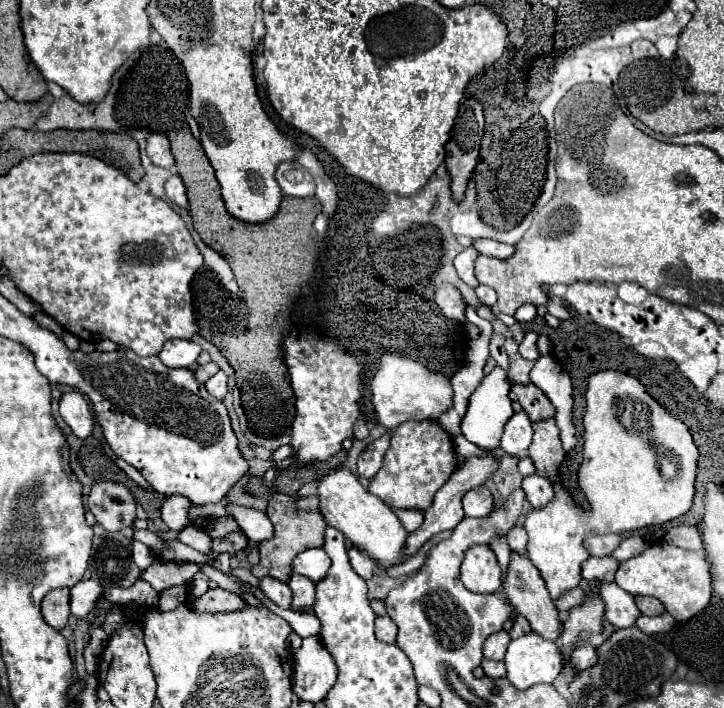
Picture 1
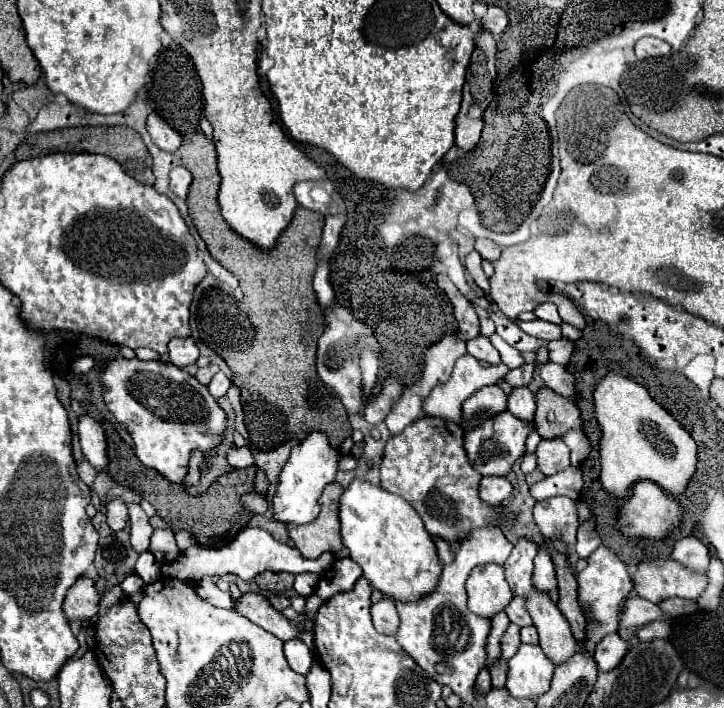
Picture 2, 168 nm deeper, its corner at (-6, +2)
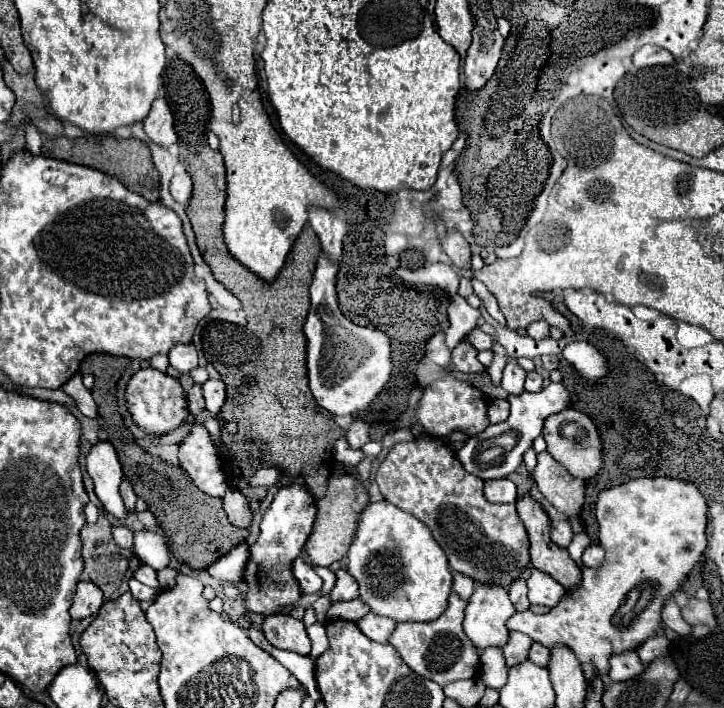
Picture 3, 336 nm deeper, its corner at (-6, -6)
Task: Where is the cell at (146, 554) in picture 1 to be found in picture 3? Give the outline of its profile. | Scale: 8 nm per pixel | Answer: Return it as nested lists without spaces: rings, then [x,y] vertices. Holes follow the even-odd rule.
[[[142,564],[136,572],[134,572],[134,578],[146,586],[152,586],[152,588],[158,588],[158,578],[156,578],[156,570],[150,570],[150,566]]]

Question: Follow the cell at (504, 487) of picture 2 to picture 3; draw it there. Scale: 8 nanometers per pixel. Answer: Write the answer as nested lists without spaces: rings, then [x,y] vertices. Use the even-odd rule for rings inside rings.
[[[508,478],[502,480],[486,480],[484,496],[494,504],[508,504],[516,500],[516,486]]]

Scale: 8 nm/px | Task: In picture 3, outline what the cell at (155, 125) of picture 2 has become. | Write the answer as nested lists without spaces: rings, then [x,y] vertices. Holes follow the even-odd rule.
[[[164,96],[154,100],[152,110],[144,120],[144,130],[160,146],[172,146],[178,140],[174,132],[174,116]]]

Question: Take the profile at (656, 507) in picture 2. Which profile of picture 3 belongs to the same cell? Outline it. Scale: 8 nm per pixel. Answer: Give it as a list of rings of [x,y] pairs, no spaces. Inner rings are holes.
[[[646,476],[600,492],[596,502],[596,518],[600,524],[598,540],[606,552],[600,568],[583,566],[580,584],[572,592],[564,594],[556,608],[546,614],[534,614],[530,610],[516,612],[508,620],[508,628],[528,634],[546,648],[554,648],[558,644],[568,646],[580,660],[588,682],[598,676],[602,678],[604,686],[608,686],[610,658],[626,650],[636,650],[648,638],[656,636],[662,626],[662,606],[674,596],[690,570],[702,562],[706,550],[706,512],[708,504],[698,486],[686,480]]]

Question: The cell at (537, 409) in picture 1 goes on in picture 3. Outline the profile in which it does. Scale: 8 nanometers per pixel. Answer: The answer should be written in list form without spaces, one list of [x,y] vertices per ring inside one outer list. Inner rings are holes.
[[[564,408],[562,412],[552,414],[544,422],[542,436],[548,444],[548,452],[554,456],[554,460],[560,462],[574,478],[588,480],[588,478],[596,476],[598,470],[602,468],[602,440],[588,414],[578,412],[574,408]]]

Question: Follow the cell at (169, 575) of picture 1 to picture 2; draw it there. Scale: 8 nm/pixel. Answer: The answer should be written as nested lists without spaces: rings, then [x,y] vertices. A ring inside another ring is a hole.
[[[242,528],[242,532],[236,534],[236,538],[222,548],[206,550],[206,546],[190,546],[186,552],[182,552],[174,562],[162,566],[162,574],[172,574],[172,578],[178,578],[182,582],[196,584],[198,580],[206,576],[224,576],[224,574],[236,574],[242,580],[252,580],[254,576],[274,570],[274,572],[292,572],[292,574],[302,574],[302,572],[312,572],[312,574],[322,574],[334,564],[336,556],[332,552],[326,552],[314,560],[302,558],[298,550],[294,550],[288,544],[276,542],[264,528]]]

